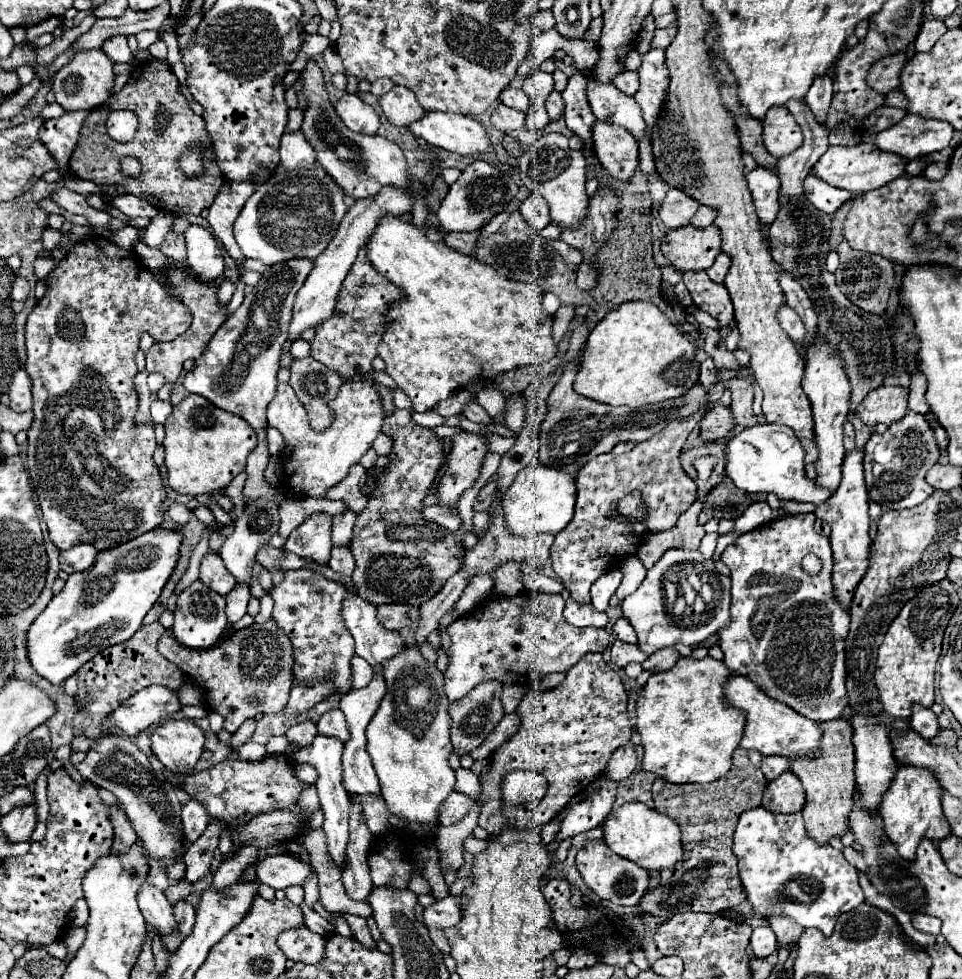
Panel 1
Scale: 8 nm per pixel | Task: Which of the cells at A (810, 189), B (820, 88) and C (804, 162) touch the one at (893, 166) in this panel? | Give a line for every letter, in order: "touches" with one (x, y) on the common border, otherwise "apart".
A: touches (830, 184)
B: apart
C: touches (818, 158)

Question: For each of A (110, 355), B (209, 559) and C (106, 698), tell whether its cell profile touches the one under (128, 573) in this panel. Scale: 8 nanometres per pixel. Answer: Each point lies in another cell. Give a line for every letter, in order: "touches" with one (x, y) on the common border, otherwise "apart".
A: touches (139, 535)
B: apart
C: touches (110, 646)

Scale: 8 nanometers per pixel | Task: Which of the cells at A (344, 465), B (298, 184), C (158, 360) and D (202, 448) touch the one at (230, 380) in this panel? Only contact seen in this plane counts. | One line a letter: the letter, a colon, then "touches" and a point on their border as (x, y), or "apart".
A: touches (268, 405)
B: touches (292, 258)
C: touches (209, 340)
D: touches (237, 416)

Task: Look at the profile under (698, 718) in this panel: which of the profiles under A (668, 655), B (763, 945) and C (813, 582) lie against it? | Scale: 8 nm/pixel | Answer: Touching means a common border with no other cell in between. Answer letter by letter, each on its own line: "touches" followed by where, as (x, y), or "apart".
A: touches (667, 670)
B: apart
C: touches (727, 666)

